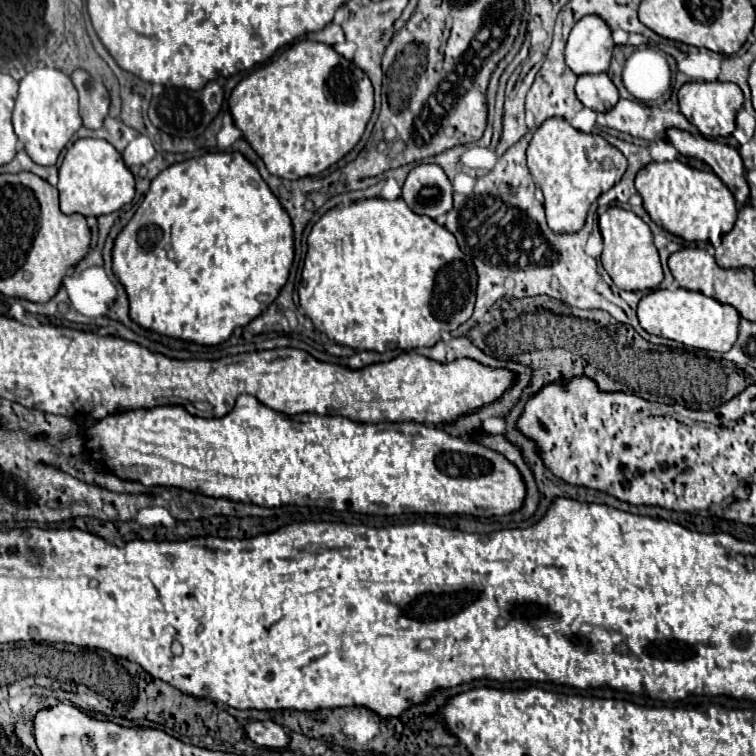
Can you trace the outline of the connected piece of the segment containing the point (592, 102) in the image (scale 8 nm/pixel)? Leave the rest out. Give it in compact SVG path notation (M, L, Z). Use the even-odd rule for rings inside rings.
M606 73L580 75L576 83L576 95L584 107L594 111L608 111L618 103L618 89Z

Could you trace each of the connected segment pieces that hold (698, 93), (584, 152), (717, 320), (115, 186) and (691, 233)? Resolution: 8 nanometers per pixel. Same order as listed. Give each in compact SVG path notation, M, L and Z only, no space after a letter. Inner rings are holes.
M686 83L678 91L678 103L684 117L696 125L704 137L728 137L736 129L736 113L744 103L744 95L736 83Z
M562 117L546 119L528 145L528 169L534 183L544 193L548 227L554 233L576 233L584 227L590 205L608 191L626 171L624 155L600 135L588 135L574 129Z
M658 289L646 295L638 305L638 319L640 325L652 333L660 335L686 347L706 349L706 351L730 351L738 337L738 323L740 315L732 305L724 305L700 291L688 289Z
M76 139L62 159L58 191L62 213L100 217L118 211L134 199L134 175L124 165L122 155L106 139Z
M680 161L648 163L636 175L636 191L644 201L650 219L686 241L710 241L712 235L728 233L736 223L736 199L716 173L698 171Z

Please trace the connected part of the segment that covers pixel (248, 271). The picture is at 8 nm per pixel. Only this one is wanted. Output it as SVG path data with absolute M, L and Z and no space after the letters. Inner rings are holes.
M238 151L232 153L206 153L200 157L192 157L182 163L174 163L166 167L156 181L150 183L150 189L142 201L142 205L136 209L134 217L128 221L128 225L118 233L112 247L112 271L118 277L118 281L124 285L130 305L130 319L140 325L142 329L148 329L158 335L174 337L186 343L198 343L198 345L218 345L226 341L236 327L248 325L252 319L256 319L280 293L284 287L292 259L294 259L294 237L292 237L292 223L288 219L288 213L280 207L280 201L274 197L274 193L268 189L264 179L260 177L258 169L244 159Z

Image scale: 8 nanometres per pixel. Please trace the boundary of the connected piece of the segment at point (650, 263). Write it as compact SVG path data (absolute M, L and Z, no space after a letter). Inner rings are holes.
M610 207L606 213L598 218L599 229L604 237L604 253L602 253L602 267L610 275L610 279L624 291L652 291L656 289L662 279L662 265L658 251L652 241L650 227L632 211Z

